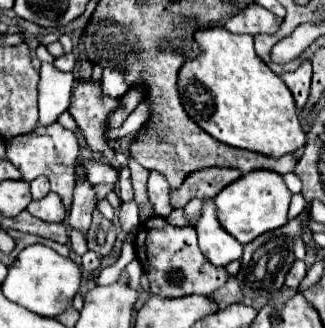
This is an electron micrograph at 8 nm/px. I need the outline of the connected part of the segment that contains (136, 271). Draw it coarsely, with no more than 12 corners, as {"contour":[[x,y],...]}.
{"contour":[[140,260],[126,266],[128,284],[142,294],[140,276],[144,274]]}

